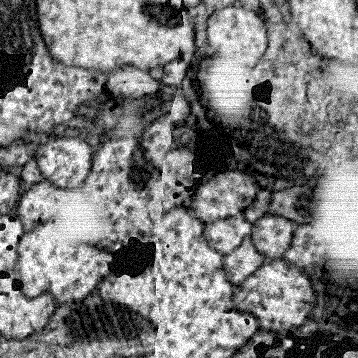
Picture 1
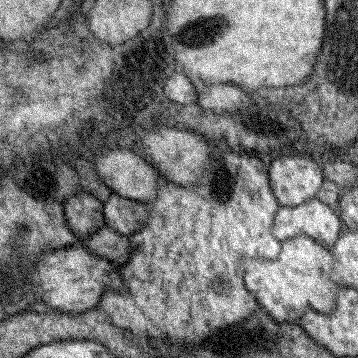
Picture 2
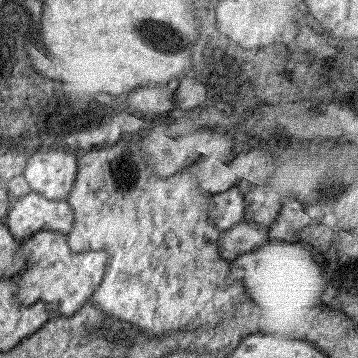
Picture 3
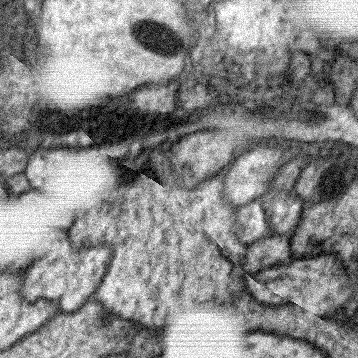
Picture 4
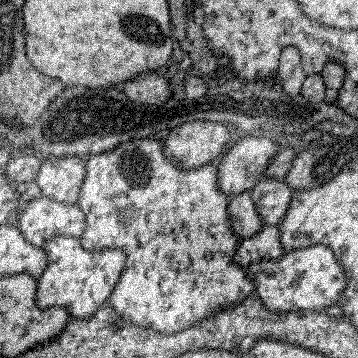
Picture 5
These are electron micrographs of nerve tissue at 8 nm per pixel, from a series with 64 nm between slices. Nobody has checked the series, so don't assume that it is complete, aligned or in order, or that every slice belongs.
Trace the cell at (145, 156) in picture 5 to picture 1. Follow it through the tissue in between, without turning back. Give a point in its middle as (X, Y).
(170, 304)

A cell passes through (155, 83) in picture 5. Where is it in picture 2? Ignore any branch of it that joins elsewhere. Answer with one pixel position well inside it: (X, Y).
(225, 97)

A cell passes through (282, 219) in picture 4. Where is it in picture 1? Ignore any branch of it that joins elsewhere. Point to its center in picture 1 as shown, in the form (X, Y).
(271, 235)

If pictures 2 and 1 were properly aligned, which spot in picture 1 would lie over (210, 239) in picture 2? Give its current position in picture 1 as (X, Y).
(149, 220)

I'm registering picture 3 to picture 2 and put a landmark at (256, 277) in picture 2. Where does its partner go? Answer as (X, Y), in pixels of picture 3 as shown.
(90, 271)

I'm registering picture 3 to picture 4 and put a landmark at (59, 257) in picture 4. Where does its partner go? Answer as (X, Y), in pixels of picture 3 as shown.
(59, 259)

